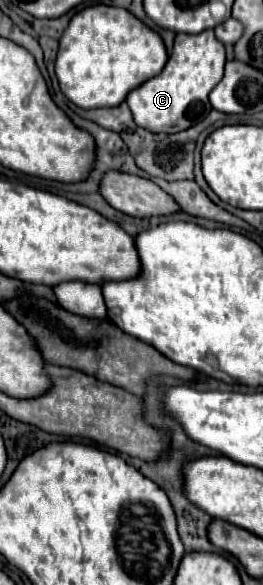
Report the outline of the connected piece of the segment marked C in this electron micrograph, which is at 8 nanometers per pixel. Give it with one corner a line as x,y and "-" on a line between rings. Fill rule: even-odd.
206,30
194,36
178,34
164,70
126,96
126,104
134,116
134,122
150,132
166,134
182,132
198,124
212,110
208,94
222,80
224,62
226,62
224,44
216,40
214,30

